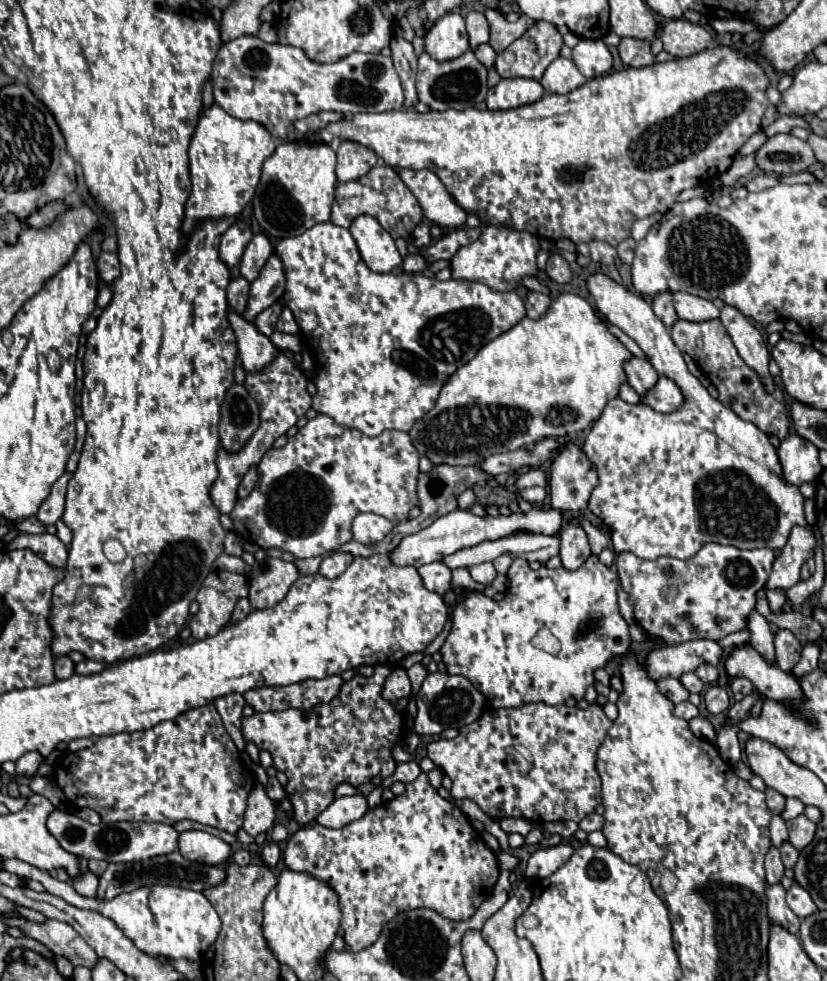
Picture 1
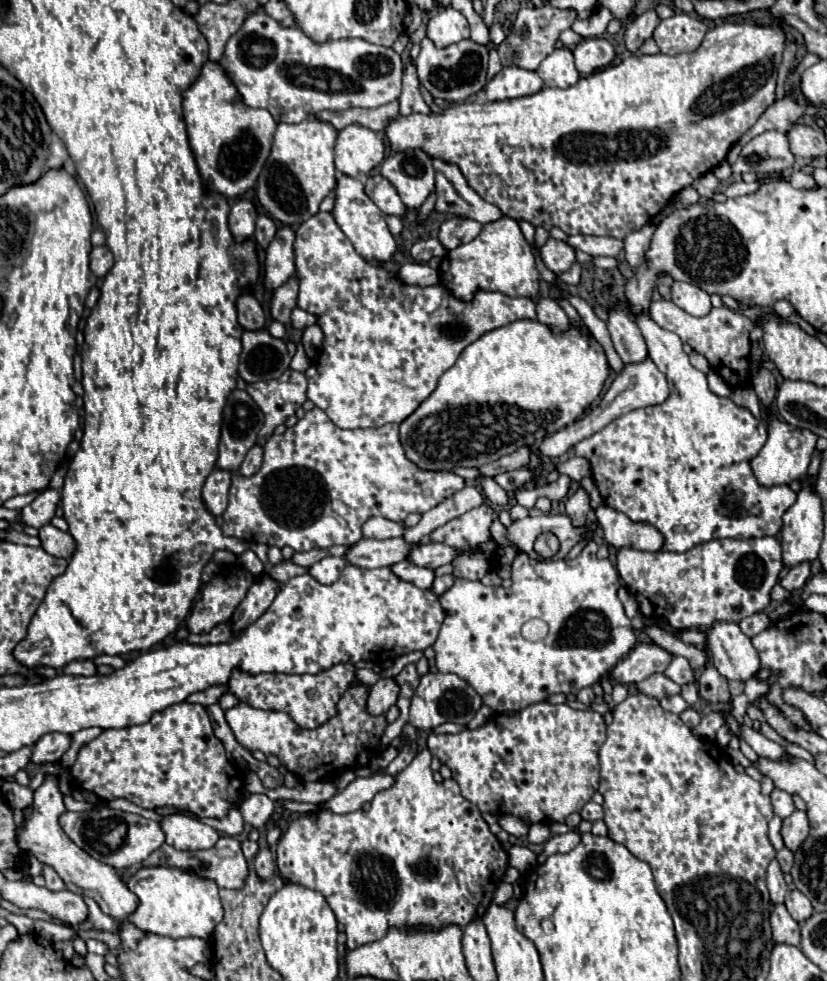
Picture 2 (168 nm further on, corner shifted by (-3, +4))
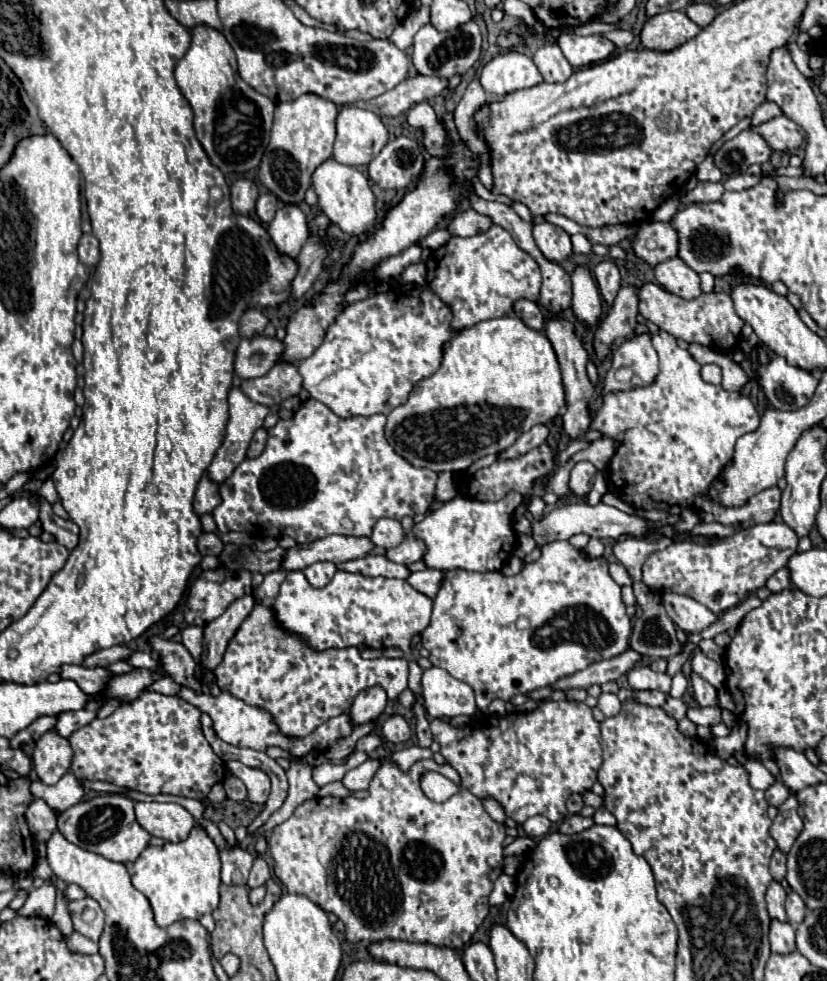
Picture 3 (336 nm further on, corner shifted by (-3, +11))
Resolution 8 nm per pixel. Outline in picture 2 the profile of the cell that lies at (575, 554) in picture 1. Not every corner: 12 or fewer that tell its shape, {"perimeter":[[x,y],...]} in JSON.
{"perimeter":[[580,486],[568,500],[566,512],[576,526],[586,524],[590,500]]}

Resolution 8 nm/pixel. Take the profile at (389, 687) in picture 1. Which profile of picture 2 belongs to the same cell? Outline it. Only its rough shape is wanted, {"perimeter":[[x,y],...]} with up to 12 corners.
{"perimeter":[[382,678],[370,686],[366,708],[382,716],[398,700],[398,684]]}

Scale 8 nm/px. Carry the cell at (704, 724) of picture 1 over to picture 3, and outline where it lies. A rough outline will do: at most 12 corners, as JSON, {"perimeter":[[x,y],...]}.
{"perimeter":[[682,699],[666,701],[664,709],[676,721],[686,717],[686,703]]}

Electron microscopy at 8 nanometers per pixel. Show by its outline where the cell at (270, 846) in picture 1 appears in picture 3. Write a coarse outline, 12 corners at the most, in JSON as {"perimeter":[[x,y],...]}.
{"perimeter":[[264,857],[254,859],[248,885],[260,887],[270,879],[270,867]]}

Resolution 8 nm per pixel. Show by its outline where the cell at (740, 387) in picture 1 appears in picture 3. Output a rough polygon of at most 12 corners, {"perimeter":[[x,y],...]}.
{"perimeter":[[660,285],[638,309],[662,331],[720,353],[740,347],[744,321],[726,293],[684,301]]}

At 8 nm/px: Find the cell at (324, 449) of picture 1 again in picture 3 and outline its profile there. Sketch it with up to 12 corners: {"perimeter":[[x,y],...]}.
{"perimeter":[[308,399],[222,483],[218,531],[296,543],[426,513],[386,415]]}

